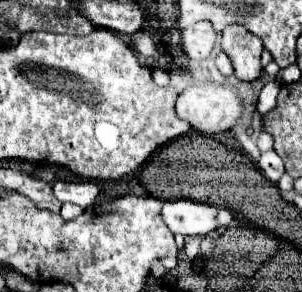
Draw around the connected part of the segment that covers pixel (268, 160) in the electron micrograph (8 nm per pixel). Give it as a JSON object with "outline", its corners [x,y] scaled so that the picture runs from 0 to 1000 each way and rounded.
{"outline":[[[911,514],[871,521],[864,541],[858,541],[858,568],[864,568],[871,596],[877,596],[904,630],[917,630],[924,610],[937,603],[937,548],[924,541],[924,527],[917,527]]]}

